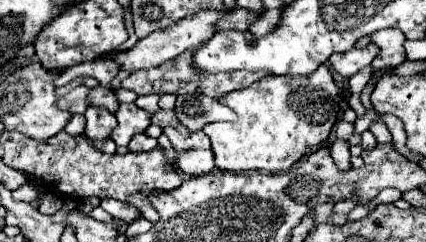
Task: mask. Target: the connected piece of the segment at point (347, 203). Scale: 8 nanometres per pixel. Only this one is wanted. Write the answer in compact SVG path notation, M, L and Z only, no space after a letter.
M352 196L352 198L344 198L344 200L340 200L340 202L336 202L334 204L334 212L336 212L336 216L332 218L332 224L346 224L346 214L354 208L354 206L358 206L360 204L360 196Z

